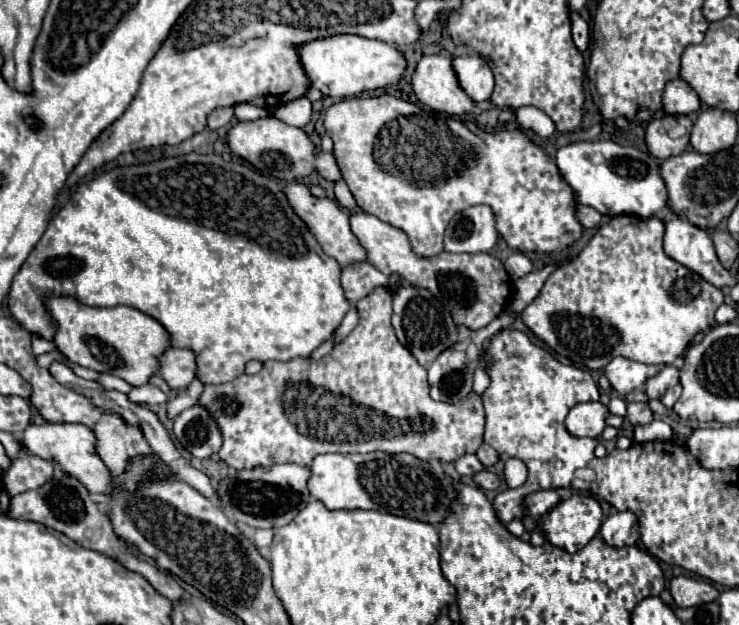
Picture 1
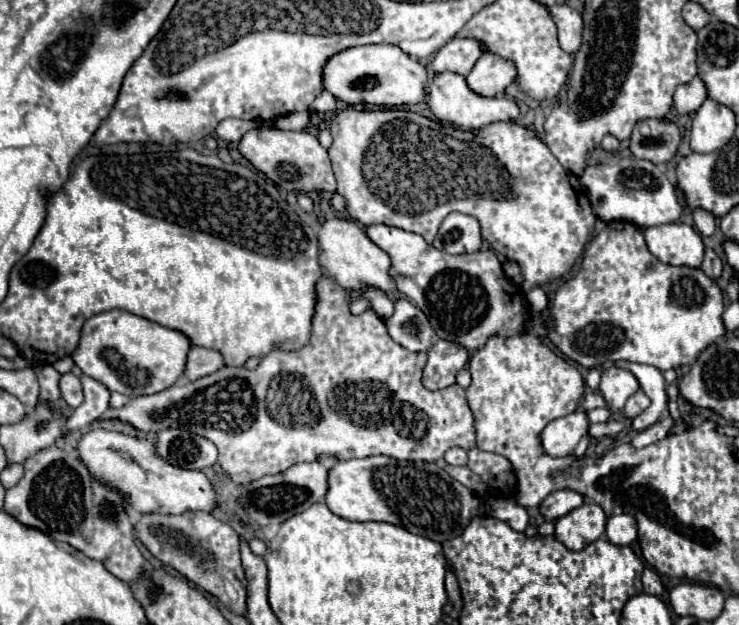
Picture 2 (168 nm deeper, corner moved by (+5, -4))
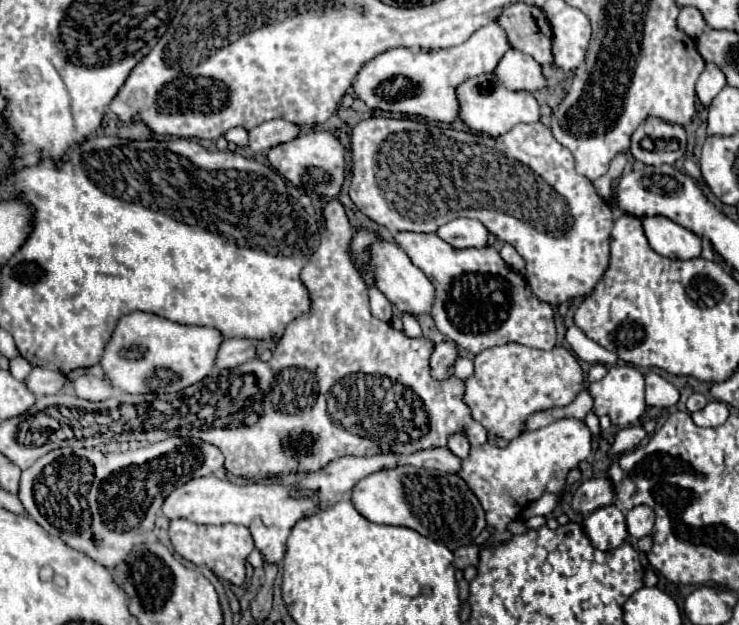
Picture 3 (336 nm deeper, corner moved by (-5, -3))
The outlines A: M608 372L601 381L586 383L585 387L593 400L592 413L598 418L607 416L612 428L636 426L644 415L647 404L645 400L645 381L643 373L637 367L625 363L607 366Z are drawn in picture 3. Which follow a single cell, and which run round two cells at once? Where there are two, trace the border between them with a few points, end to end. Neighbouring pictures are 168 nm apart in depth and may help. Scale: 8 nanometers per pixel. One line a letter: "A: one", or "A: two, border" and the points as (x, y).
A: one

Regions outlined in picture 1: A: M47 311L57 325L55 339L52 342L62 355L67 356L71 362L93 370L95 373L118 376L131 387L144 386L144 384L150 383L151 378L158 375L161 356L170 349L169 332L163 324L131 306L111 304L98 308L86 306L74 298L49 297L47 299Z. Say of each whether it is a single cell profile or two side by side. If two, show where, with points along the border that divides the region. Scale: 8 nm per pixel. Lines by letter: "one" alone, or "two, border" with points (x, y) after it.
A: one

